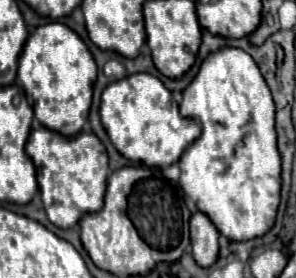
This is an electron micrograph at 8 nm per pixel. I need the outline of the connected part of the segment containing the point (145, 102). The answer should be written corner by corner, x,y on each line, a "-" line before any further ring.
132,74
128,78
112,82
104,92
102,92
102,104
100,104
100,116
102,124
108,132
110,142
114,148
128,160
132,162
142,162
148,168
168,168
174,162
180,160
182,152
200,136
200,126
198,122
190,122
178,112
178,104
174,102
170,90
152,74

